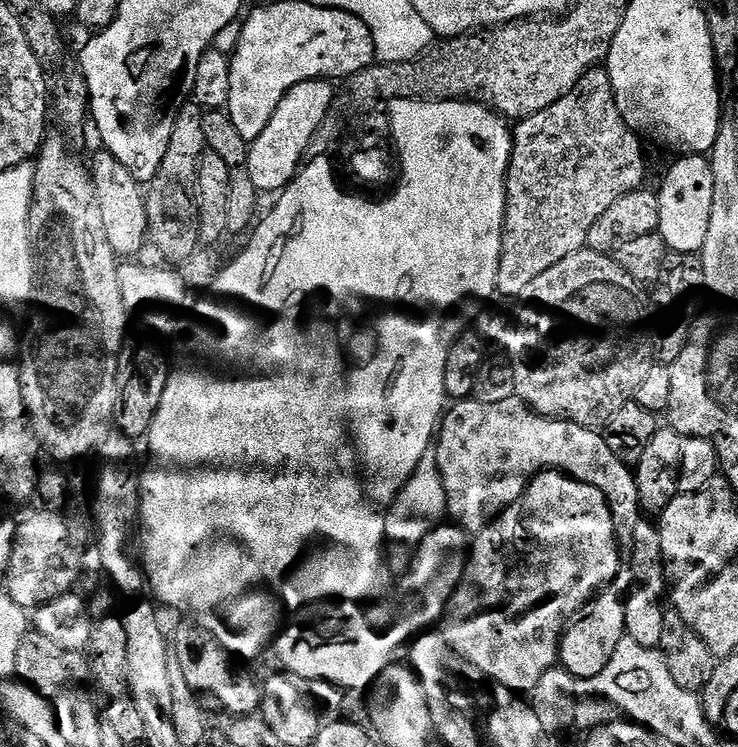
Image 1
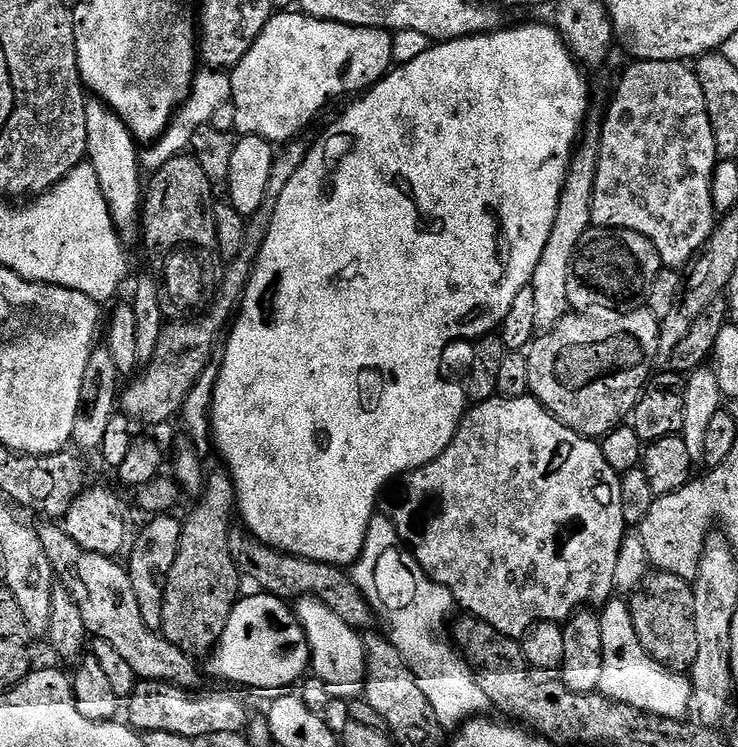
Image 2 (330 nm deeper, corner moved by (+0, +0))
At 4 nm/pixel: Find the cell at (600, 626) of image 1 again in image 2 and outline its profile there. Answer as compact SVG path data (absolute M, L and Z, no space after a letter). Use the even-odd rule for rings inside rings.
M529 394L481 400L473 403L465 411L460 428L442 455L407 473L408 493L396 508L394 528L400 531L401 538L405 540L403 543L410 549L411 555L416 557L416 561L424 567L424 571L433 580L452 591L453 601L459 607L461 604L467 615L478 616L490 622L490 626L494 626L494 630L502 634L520 638L537 622L563 622L585 606L591 605L588 604L591 600L597 604L596 606L603 606L613 599L616 592L614 570L618 567L618 554L630 528L624 517L620 477L621 473L616 472L614 466L610 466L610 462L606 462L606 454L602 454L595 439L581 436L574 429L566 427L535 396Z

